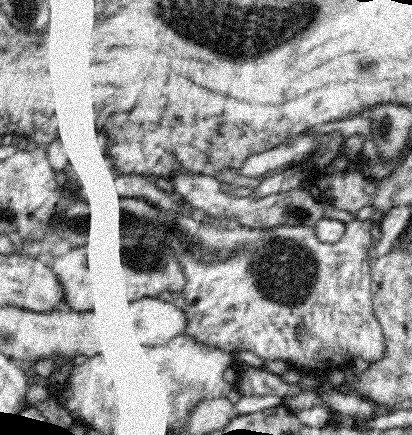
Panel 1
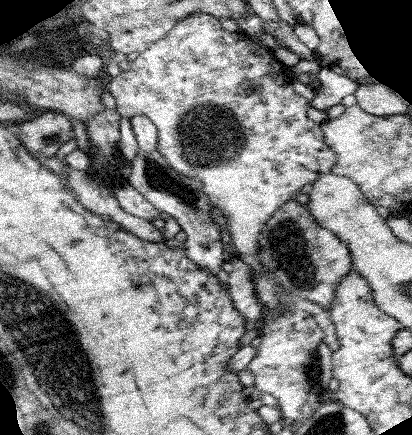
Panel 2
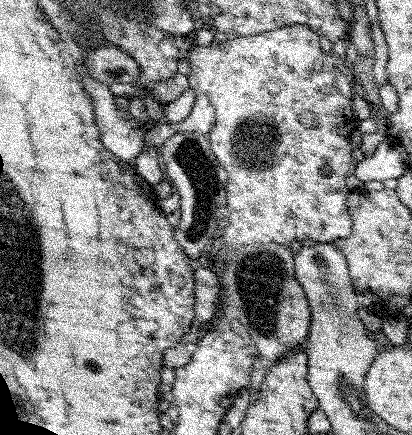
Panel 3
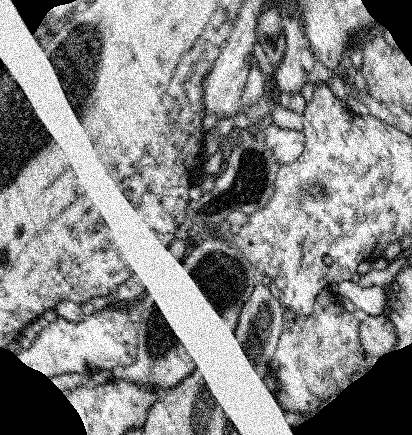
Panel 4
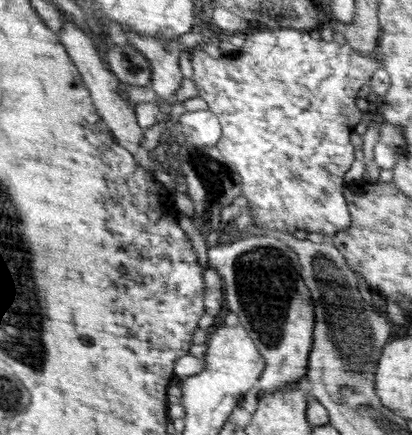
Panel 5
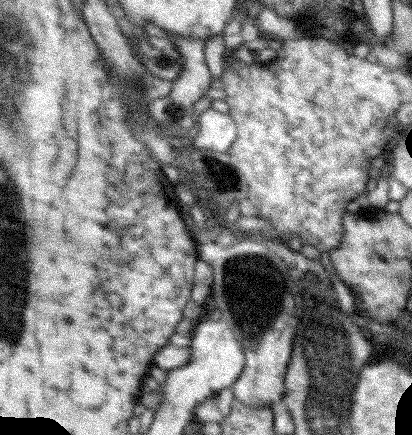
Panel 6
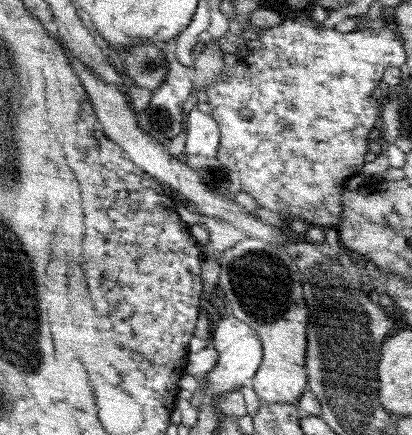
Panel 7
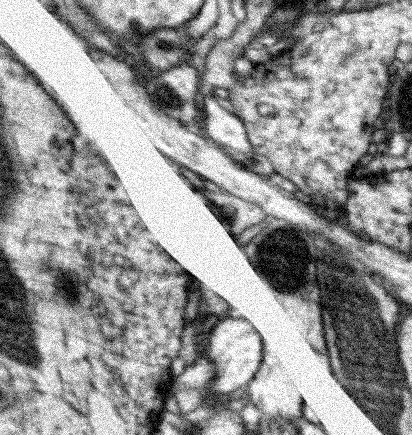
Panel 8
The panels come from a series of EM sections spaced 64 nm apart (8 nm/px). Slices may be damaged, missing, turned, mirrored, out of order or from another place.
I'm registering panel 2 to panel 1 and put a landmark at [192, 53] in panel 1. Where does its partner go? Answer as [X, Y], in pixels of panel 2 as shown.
[96, 357]

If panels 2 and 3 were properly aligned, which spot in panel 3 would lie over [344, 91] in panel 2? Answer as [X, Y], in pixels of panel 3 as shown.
[392, 172]

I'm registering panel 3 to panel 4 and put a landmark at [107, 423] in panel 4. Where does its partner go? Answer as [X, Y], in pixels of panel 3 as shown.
[288, 423]

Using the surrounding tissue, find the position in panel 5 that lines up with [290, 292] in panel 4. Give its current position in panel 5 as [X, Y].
[325, 225]

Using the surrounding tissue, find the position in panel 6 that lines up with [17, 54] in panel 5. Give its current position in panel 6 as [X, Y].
[40, 24]

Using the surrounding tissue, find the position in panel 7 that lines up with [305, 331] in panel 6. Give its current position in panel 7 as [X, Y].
[318, 318]

